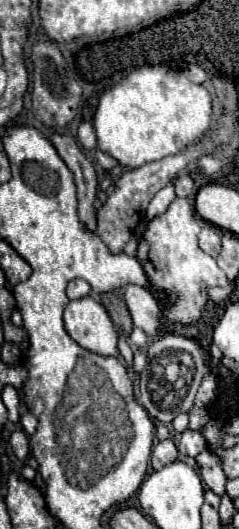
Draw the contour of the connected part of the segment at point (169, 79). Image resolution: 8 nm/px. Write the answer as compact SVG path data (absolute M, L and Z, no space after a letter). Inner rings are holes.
M144 65L100 97L100 107L92 123L100 141L100 151L108 153L124 167L136 169L198 143L210 129L210 121L212 97L202 85L192 83L182 73L164 65Z

